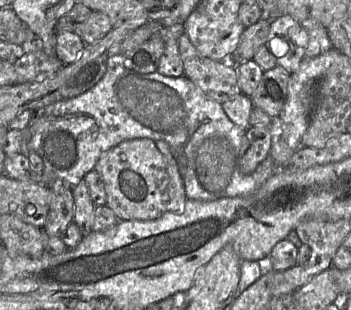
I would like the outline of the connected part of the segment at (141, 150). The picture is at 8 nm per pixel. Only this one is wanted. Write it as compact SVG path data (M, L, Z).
M148 138L123 141L103 153L94 169L101 176L107 195L106 205L119 221L150 221L167 212L182 210L186 201L180 166L173 154L163 154Z

